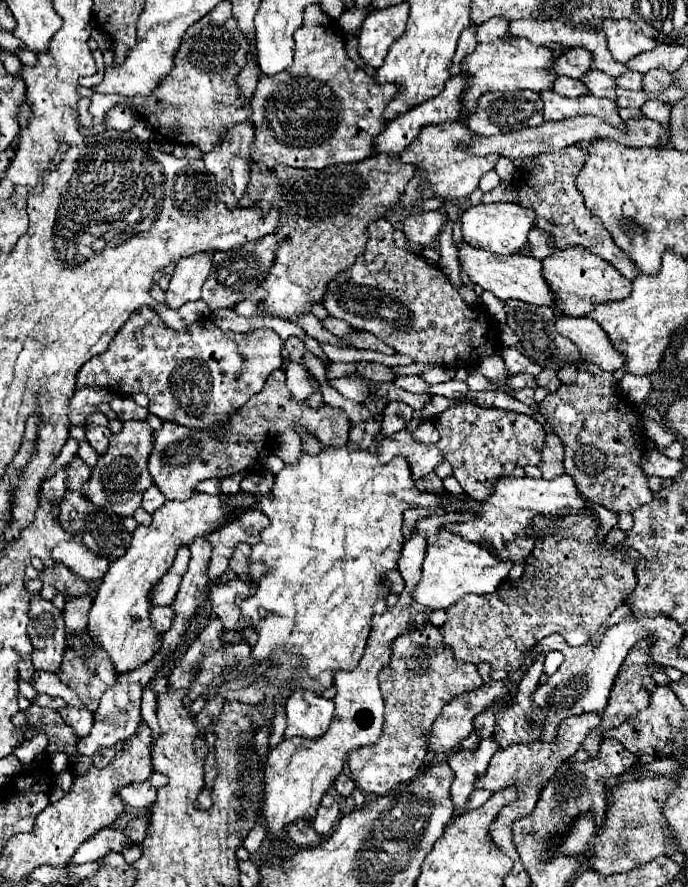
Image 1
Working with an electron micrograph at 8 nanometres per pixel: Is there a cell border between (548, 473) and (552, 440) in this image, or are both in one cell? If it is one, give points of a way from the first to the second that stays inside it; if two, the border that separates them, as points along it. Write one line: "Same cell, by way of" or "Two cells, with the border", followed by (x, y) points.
Same cell, by way of (554, 457)

